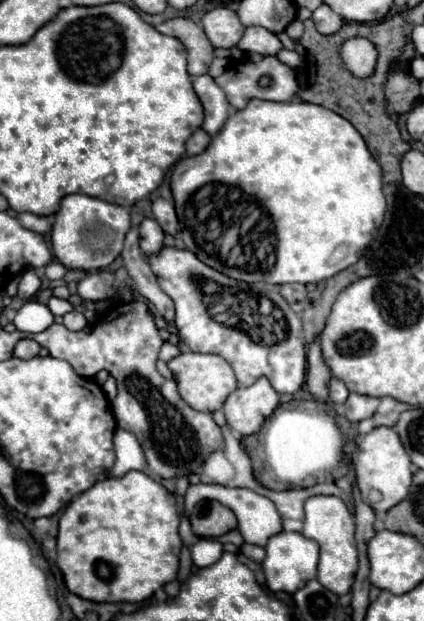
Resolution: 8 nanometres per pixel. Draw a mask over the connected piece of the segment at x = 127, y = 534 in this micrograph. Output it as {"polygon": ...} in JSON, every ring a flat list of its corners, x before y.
{"polygon":[[128,471,124,477,108,475,100,483,92,485,92,489,80,493,80,497,72,499,60,517,58,531,58,567,64,573,66,587,84,599,90,601,128,601,140,603,150,599,158,589,162,589,168,581,178,575,178,555,182,547,182,539,178,535,180,513,176,509,174,495,148,477,142,471]]}

